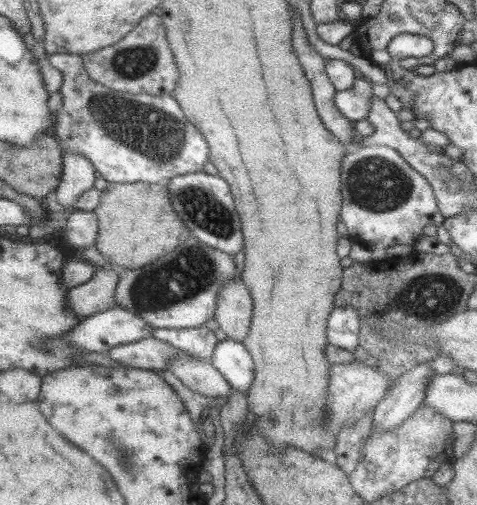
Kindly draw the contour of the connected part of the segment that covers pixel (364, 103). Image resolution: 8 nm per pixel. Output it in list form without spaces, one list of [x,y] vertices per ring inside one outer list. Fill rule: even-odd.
[[[358,74],[356,87],[335,91],[333,104],[347,120],[355,122],[365,118],[371,95],[371,82]]]

